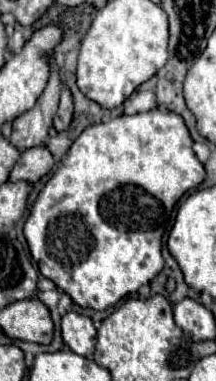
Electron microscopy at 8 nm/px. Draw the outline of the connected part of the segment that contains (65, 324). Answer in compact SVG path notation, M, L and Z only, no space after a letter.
M67 312L61 320L63 342L69 346L71 352L89 358L95 348L95 326L87 316L77 312Z

